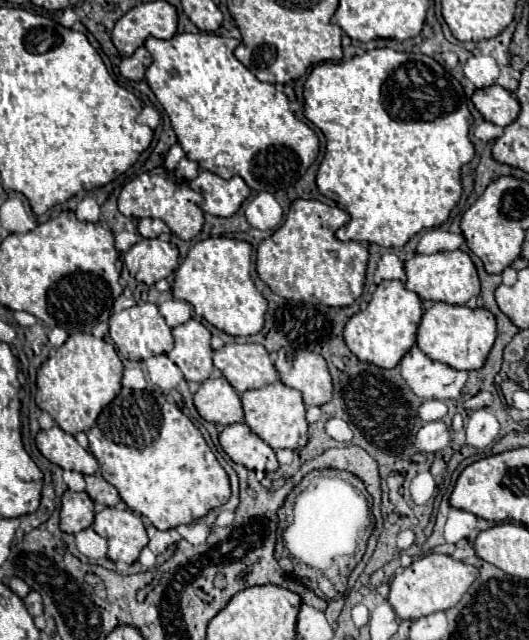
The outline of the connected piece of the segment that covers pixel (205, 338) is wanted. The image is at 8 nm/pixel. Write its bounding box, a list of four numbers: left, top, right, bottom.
[168,321,212,381]

